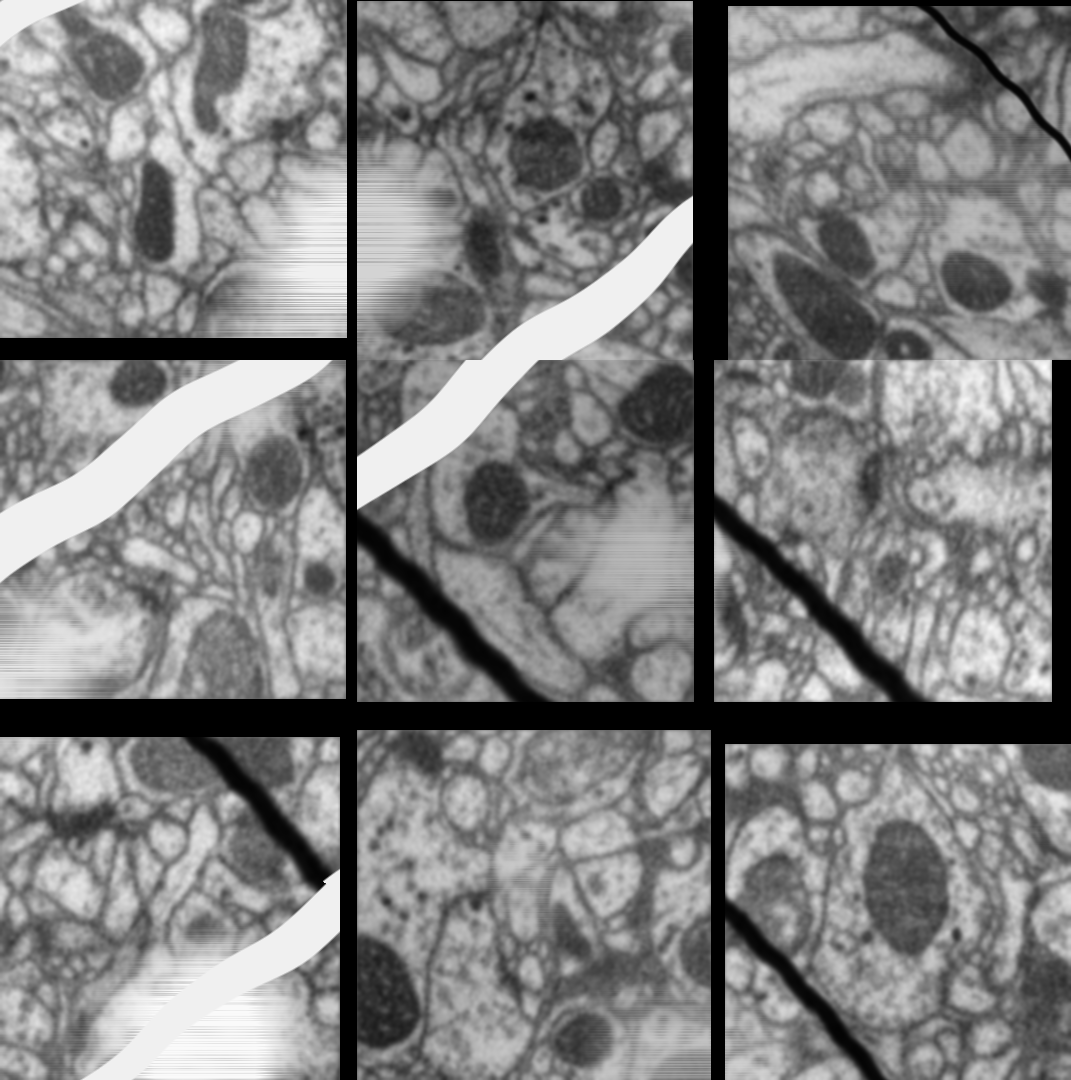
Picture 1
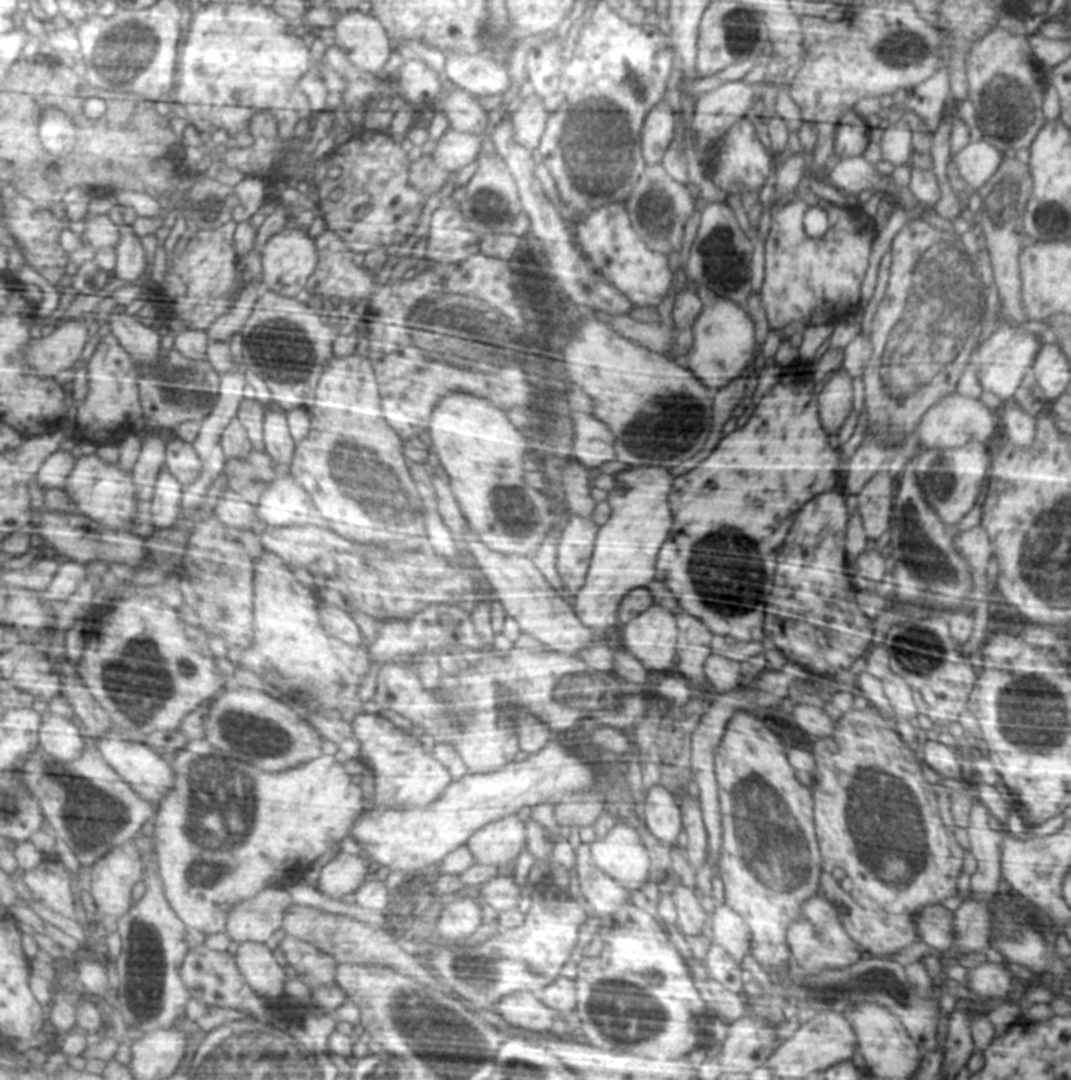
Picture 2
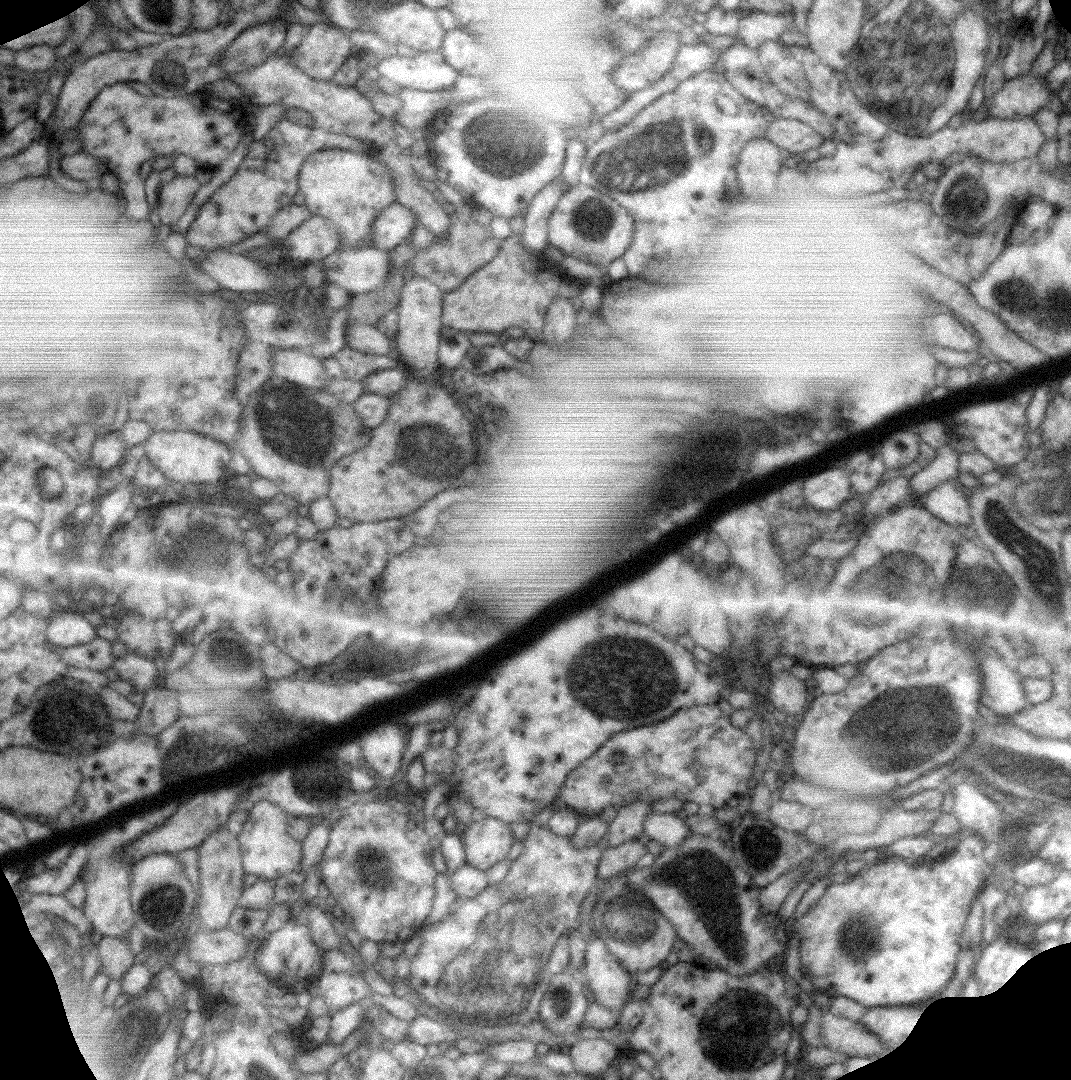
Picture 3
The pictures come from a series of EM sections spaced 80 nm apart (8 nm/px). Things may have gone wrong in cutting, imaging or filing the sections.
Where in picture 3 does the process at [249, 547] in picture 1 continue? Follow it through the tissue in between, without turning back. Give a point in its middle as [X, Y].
[381, 1076]

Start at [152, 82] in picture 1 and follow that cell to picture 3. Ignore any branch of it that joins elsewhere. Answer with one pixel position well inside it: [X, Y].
[755, 30]

